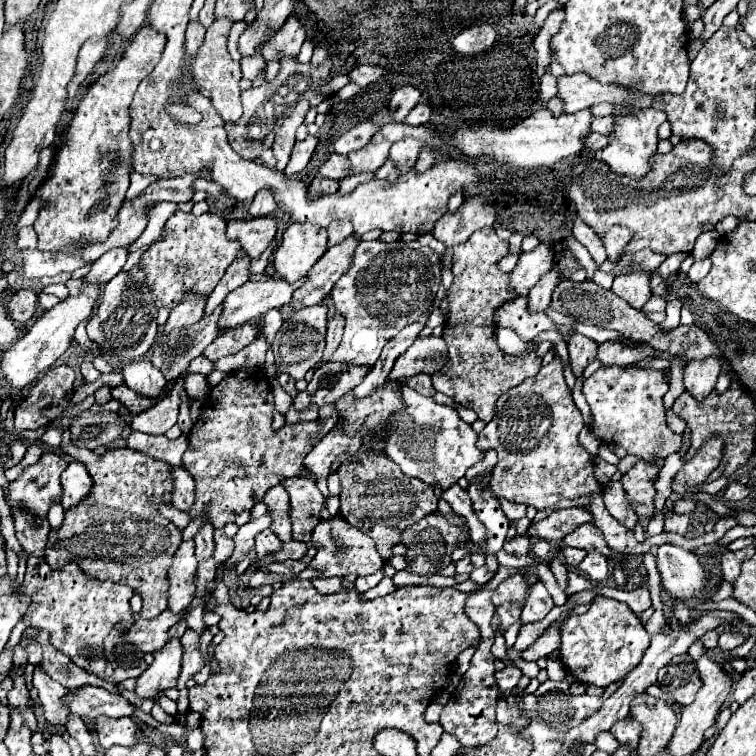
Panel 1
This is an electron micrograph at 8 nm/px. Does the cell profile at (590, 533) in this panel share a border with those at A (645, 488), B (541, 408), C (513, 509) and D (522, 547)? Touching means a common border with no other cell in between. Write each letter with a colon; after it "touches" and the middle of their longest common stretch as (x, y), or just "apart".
A: apart
B: touches (602, 536)
C: apart
D: apart

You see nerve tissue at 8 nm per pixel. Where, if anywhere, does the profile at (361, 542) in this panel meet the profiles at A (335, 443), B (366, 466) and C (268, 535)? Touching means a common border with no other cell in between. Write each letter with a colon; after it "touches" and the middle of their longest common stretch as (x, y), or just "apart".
A: apart
B: touches (365, 534)
C: apart

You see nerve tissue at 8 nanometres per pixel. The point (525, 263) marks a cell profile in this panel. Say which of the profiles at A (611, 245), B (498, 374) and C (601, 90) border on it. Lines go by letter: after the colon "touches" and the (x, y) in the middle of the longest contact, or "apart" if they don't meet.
A: apart
B: touches (508, 287)
C: apart

